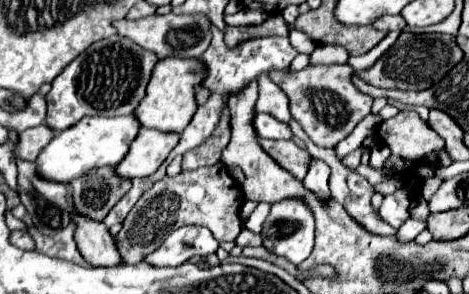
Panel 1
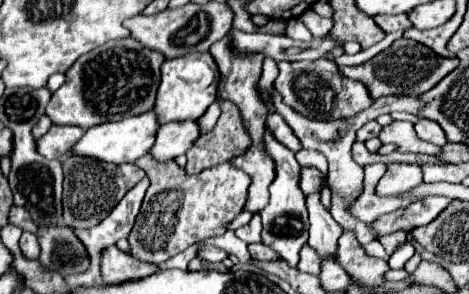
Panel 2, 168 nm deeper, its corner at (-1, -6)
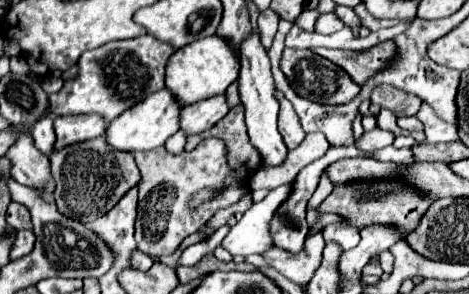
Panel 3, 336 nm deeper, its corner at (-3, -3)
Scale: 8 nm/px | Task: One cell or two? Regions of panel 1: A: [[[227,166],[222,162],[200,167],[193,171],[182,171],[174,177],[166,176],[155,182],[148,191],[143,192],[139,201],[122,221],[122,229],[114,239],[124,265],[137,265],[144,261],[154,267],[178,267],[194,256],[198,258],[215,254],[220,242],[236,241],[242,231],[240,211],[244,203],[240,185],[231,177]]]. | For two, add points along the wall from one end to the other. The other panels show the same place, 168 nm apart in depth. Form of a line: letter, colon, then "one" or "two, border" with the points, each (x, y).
A: two, border (220, 241), (206, 226), (186, 224), (171, 232), (144, 258), (145, 260)

